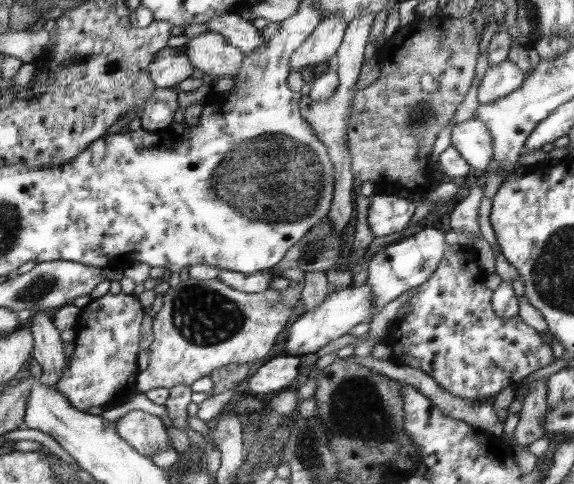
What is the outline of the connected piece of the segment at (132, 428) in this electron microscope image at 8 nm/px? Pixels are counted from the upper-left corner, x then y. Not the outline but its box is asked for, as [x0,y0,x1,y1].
[116,410,170,458]

